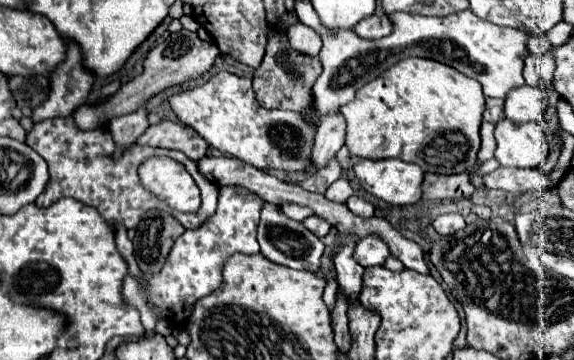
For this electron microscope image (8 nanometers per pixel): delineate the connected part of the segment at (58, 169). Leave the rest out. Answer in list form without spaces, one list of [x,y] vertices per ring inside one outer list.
[[[65,116],[65,118],[51,118],[51,120],[43,120],[39,124],[35,124],[25,138],[25,144],[29,144],[35,152],[39,152],[45,162],[49,164],[49,182],[45,186],[45,190],[39,194],[39,198],[35,200],[35,204],[39,208],[47,208],[53,202],[57,202],[63,196],[71,196],[87,206],[95,206],[99,210],[99,214],[109,222],[121,222],[127,228],[135,228],[141,220],[141,216],[151,210],[151,208],[163,208],[161,202],[147,192],[141,182],[139,182],[139,174],[137,168],[143,160],[151,158],[151,156],[169,156],[177,162],[181,162],[185,168],[195,168],[195,162],[189,160],[183,152],[177,150],[159,150],[159,148],[151,148],[151,146],[131,146],[129,150],[123,152],[121,158],[111,158],[109,154],[115,151],[115,143],[111,138],[109,130],[81,130],[73,116]]]

